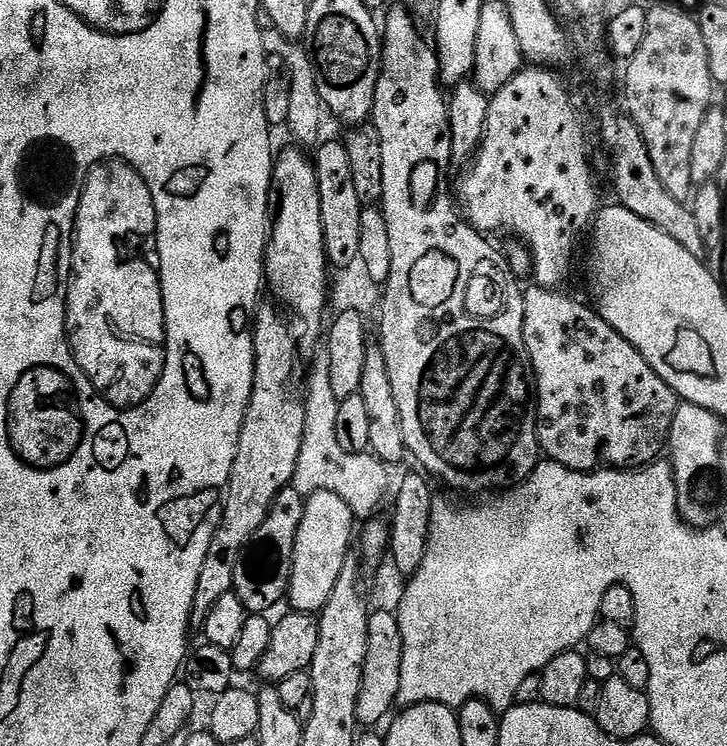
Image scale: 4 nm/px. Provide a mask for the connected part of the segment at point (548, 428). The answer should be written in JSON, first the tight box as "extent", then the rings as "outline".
{"extent":[524,286,676,472],"outline":[[[539,286],[524,292],[524,345],[536,376],[536,433],[541,453],[575,472],[595,472],[601,466],[643,468],[661,459],[676,413],[675,390],[587,303],[579,304],[562,293]]]}

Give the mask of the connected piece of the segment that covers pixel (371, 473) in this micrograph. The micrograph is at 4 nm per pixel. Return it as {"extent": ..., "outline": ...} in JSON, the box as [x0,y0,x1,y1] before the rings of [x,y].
{"extent":[291,346,389,520],"outline":[[[320,346],[315,349],[316,357],[312,360],[312,369],[308,372],[308,393],[302,396],[304,402],[304,433],[302,434],[302,448],[298,454],[298,466],[294,466],[294,478],[291,487],[298,490],[305,498],[313,496],[315,492],[329,492],[338,494],[342,502],[350,506],[355,519],[368,520],[377,512],[376,508],[381,504],[388,490],[389,469],[370,452],[362,455],[346,454],[338,443],[338,406],[341,400],[334,394],[330,383],[330,354],[327,347]]]}

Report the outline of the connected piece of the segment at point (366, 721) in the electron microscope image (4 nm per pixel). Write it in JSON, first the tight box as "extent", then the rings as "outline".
{"extent":[356,611,402,726],"outline":[[[373,611],[368,617],[366,662],[362,670],[362,686],[358,690],[358,704],[356,706],[357,725],[380,726],[376,725],[380,723],[383,725],[389,719],[388,711],[397,707],[398,686],[401,682],[402,630],[398,630],[398,618],[395,613]]]}

